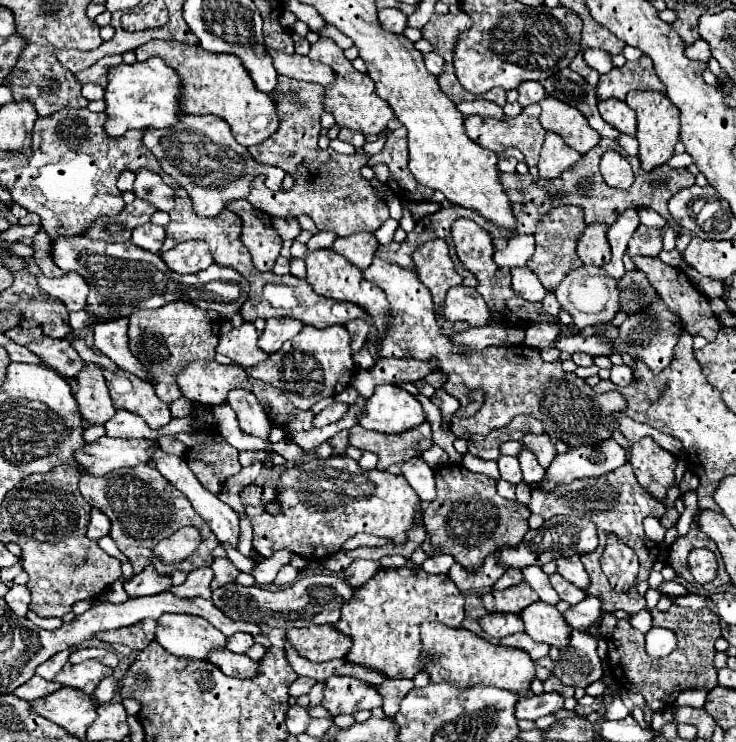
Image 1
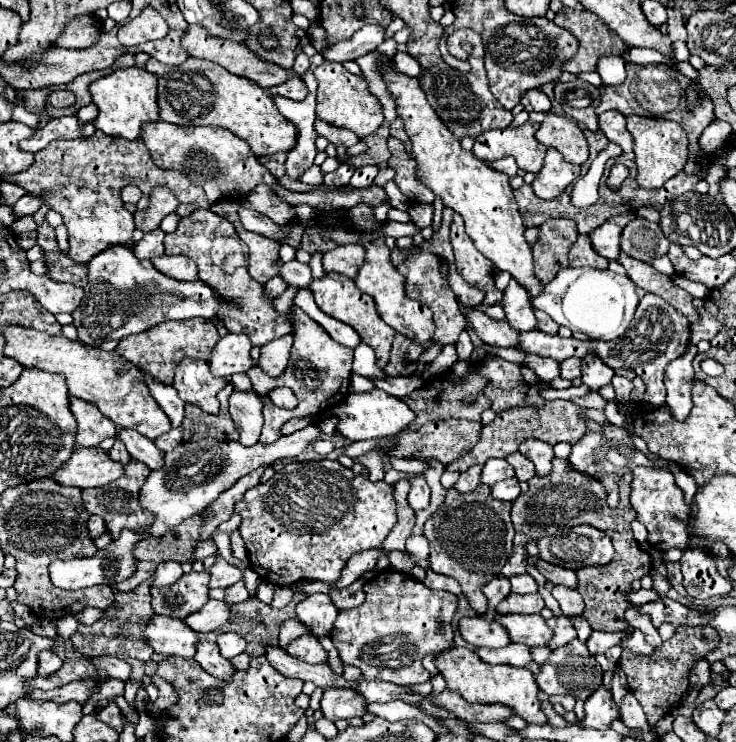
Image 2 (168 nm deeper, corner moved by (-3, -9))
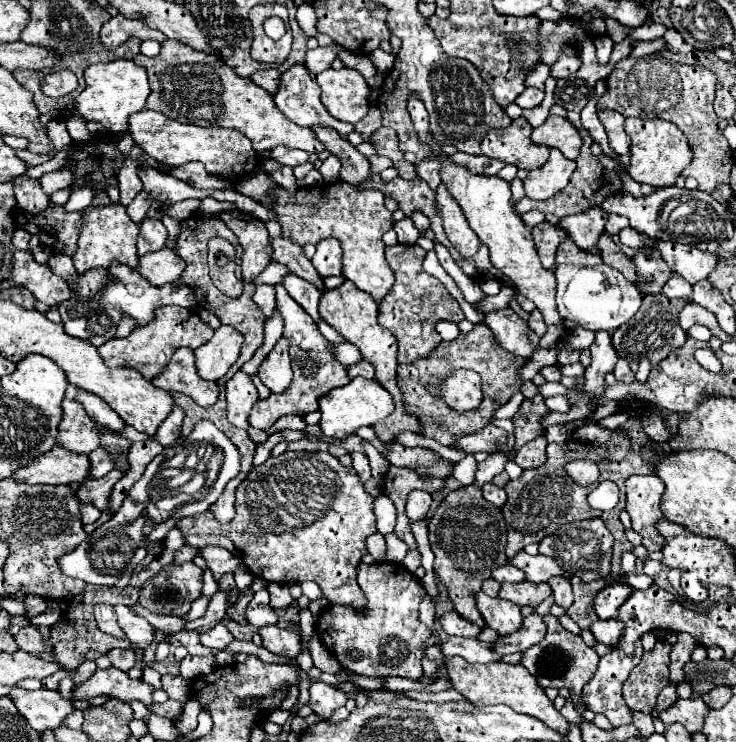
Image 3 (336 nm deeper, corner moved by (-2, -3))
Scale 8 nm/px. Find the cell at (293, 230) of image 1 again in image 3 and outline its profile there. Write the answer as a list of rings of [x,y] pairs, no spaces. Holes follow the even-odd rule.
[[[203,197],[201,201],[199,201],[199,213],[203,213],[203,215],[217,215],[217,213],[221,213],[221,211],[225,211],[225,209],[237,209],[237,205],[235,203],[229,203],[229,201],[217,201],[217,199],[213,199],[213,197]]]

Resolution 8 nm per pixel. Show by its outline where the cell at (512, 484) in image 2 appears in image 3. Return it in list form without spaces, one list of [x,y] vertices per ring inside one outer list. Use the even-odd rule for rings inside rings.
[[[485,483],[483,485],[483,497],[489,501],[489,503],[493,503],[493,505],[497,505],[497,507],[503,507],[503,503],[505,503],[505,489],[501,489],[501,487],[495,487],[495,483]]]

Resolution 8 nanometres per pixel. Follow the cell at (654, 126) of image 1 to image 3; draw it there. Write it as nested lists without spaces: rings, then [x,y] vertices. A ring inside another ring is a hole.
[[[625,119],[625,133],[631,137],[631,163],[629,175],[637,183],[647,183],[651,187],[669,187],[677,183],[681,171],[691,163],[691,147],[687,137],[673,125],[661,119]]]

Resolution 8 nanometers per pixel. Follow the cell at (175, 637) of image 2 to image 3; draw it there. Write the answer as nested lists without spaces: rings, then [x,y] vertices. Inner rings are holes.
[[[115,605],[115,613],[119,627],[127,633],[127,639],[131,643],[141,649],[151,647],[151,643],[155,641],[155,627],[151,627],[151,623],[147,623],[143,615],[135,615],[135,611],[131,611],[131,607],[127,605]]]

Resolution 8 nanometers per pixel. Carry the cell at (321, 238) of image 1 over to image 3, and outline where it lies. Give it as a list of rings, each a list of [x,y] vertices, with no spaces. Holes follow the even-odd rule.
[[[271,263],[271,267],[267,267],[267,271],[263,271],[255,283],[271,283],[271,285],[277,285],[283,281],[283,277],[287,277],[287,273],[291,273],[291,269],[283,263]]]

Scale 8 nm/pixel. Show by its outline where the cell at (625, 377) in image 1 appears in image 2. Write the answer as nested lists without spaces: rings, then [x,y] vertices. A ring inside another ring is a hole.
[[[614,375],[612,387],[614,387],[614,391],[616,391],[616,399],[618,399],[620,403],[626,403],[628,397],[630,397],[630,391],[632,391],[632,381],[626,379],[626,377]]]

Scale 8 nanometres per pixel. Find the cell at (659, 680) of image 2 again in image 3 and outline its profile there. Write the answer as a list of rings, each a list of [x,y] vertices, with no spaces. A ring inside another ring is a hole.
[[[659,639],[649,653],[643,653],[641,663],[631,671],[623,685],[623,697],[633,711],[651,713],[661,689],[671,685],[669,653],[671,645],[665,639]]]

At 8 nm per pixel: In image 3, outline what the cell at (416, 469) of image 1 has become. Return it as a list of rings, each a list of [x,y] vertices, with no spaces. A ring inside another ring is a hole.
[[[421,489],[411,491],[411,495],[407,497],[407,517],[411,521],[423,519],[429,511],[429,505],[431,505],[431,495],[427,491],[421,491]]]

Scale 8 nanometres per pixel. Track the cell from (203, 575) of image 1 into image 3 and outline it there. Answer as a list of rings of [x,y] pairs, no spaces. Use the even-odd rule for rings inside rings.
[[[195,563],[171,565],[145,581],[139,591],[139,603],[151,613],[183,617],[201,595],[201,589],[203,571]]]

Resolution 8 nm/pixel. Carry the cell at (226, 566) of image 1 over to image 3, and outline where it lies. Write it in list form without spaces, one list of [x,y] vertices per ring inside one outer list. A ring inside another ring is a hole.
[[[205,547],[201,549],[201,557],[207,561],[207,567],[213,571],[215,579],[219,581],[225,573],[233,573],[243,565],[239,557],[235,557],[231,551],[221,547]]]

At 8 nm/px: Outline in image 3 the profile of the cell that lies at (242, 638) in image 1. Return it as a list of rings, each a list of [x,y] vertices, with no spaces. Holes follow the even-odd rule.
[[[217,623],[213,629],[201,633],[201,643],[209,649],[215,649],[215,651],[223,651],[233,641],[235,641],[233,633],[223,623]]]

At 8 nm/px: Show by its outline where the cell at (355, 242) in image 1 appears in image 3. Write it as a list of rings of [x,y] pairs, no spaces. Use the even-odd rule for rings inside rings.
[[[323,239],[317,243],[317,253],[311,259],[321,275],[341,275],[343,273],[343,249],[337,239]]]

